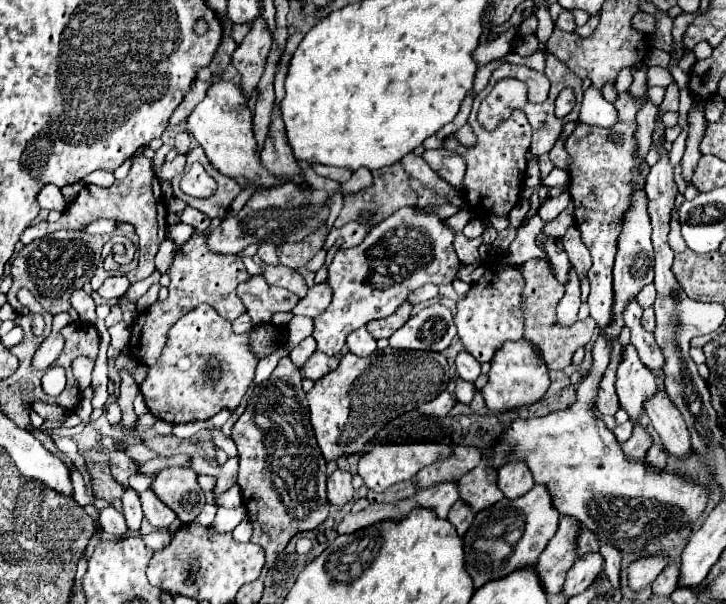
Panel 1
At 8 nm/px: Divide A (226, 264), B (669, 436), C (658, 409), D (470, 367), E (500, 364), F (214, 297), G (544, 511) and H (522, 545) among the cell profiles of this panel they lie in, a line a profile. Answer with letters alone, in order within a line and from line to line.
A F
B C
D
E
G H

